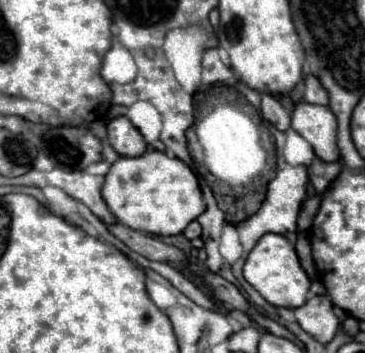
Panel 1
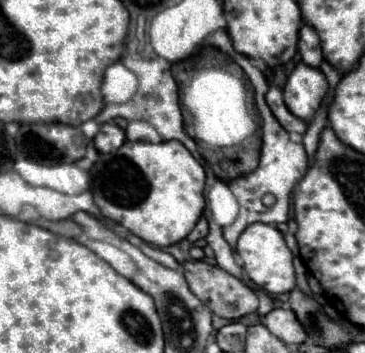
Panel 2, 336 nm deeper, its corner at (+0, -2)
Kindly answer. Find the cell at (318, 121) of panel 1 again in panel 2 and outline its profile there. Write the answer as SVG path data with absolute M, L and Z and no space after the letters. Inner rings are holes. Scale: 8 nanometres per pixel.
M300 62L288 76L288 82L284 86L284 100L294 116L298 116L304 122L310 122L316 110L320 108L326 90L328 82L324 74Z

